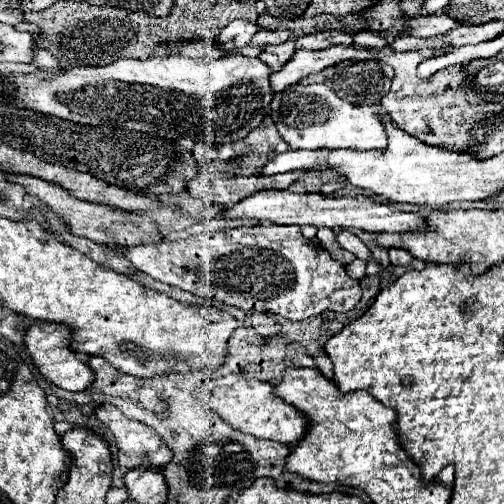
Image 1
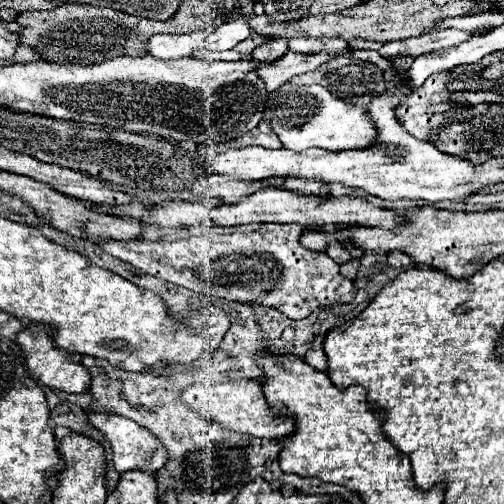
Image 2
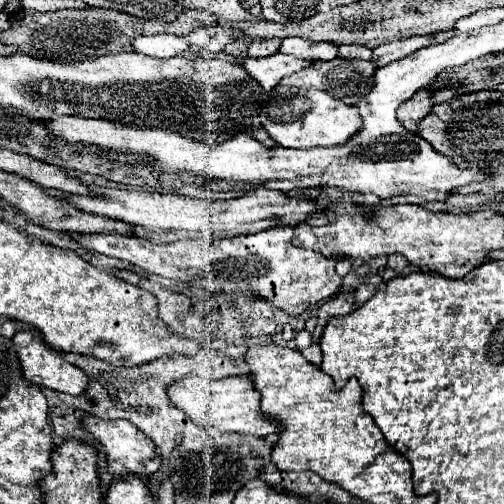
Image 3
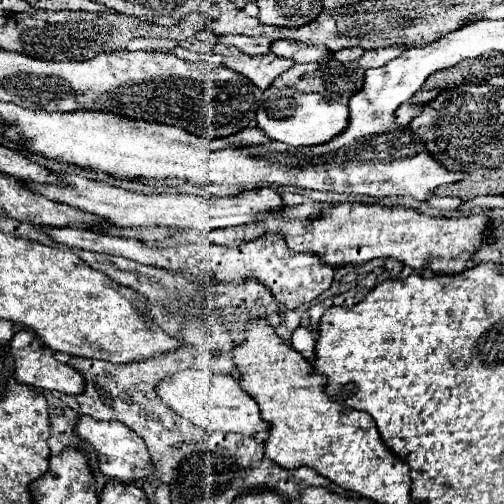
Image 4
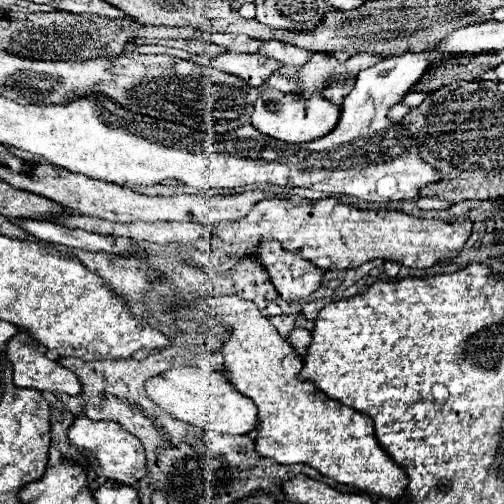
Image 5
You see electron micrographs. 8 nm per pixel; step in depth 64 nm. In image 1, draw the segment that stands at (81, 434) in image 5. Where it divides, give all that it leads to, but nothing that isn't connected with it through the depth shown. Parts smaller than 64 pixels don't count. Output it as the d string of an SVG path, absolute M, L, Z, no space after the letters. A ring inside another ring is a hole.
M100 406L96 410L96 418L114 434L114 440L116 440L116 448L118 448L118 464L126 470L130 468L152 468L152 470L158 470L162 466L166 466L172 458L172 452L170 448L162 442L162 438L156 434L154 428L148 428L146 424L138 422L138 420L130 420L126 418L118 408L112 408L112 406Z

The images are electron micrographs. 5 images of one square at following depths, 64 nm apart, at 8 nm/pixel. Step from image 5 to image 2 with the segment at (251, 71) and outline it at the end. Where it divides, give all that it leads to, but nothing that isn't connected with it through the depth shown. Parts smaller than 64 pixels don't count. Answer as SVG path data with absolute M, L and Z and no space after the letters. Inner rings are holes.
M286 52L282 58L264 64L258 62L256 64L256 74L264 80L268 92L280 88L284 82L288 82L292 76L296 74L304 74L310 72L314 68L318 68L320 64L328 62L328 54L312 54L312 56L298 56L294 52Z

